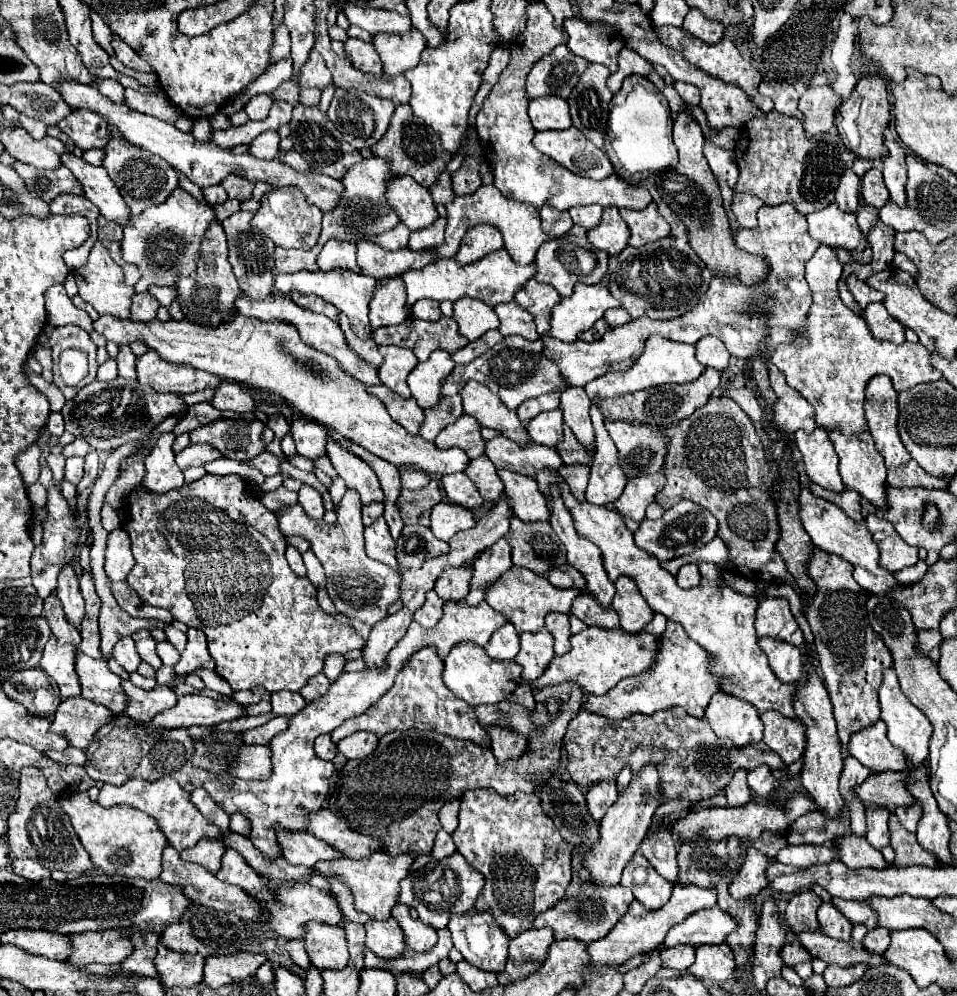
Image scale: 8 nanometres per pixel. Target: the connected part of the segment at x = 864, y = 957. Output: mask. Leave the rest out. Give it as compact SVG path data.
M821 931L815 933L789 933L791 939L799 939L801 945L817 959L823 959L825 963L835 963L835 965L857 965L857 963L867 963L867 965L881 965L883 959L881 955L869 955L861 943L855 941L837 941L827 935L821 935Z

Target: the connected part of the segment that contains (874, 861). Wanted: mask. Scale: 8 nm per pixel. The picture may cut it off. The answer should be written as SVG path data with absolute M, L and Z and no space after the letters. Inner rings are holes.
M845 835L845 837L835 837L833 841L835 841L833 849L835 849L837 859L851 869L887 867L881 851L873 849L865 837Z

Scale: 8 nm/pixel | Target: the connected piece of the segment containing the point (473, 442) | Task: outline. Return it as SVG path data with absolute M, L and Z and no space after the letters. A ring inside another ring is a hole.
M461 415L453 425L445 427L437 435L435 445L439 449L459 447L467 453L469 459L475 459L475 457L483 455L483 451L485 451L485 439L481 437L481 425L471 415Z

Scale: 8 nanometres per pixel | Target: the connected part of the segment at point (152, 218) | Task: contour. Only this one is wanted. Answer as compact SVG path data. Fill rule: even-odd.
M179 187L169 195L163 205L149 207L149 211L145 211L145 215L141 217L131 217L129 225L123 227L121 257L125 263L131 263L141 271L135 293L149 291L151 285L175 287L179 277L189 277L197 267L201 255L201 241L205 239L205 233L213 219L215 211L211 207L201 207L197 199L193 199L187 191L181 191Z

